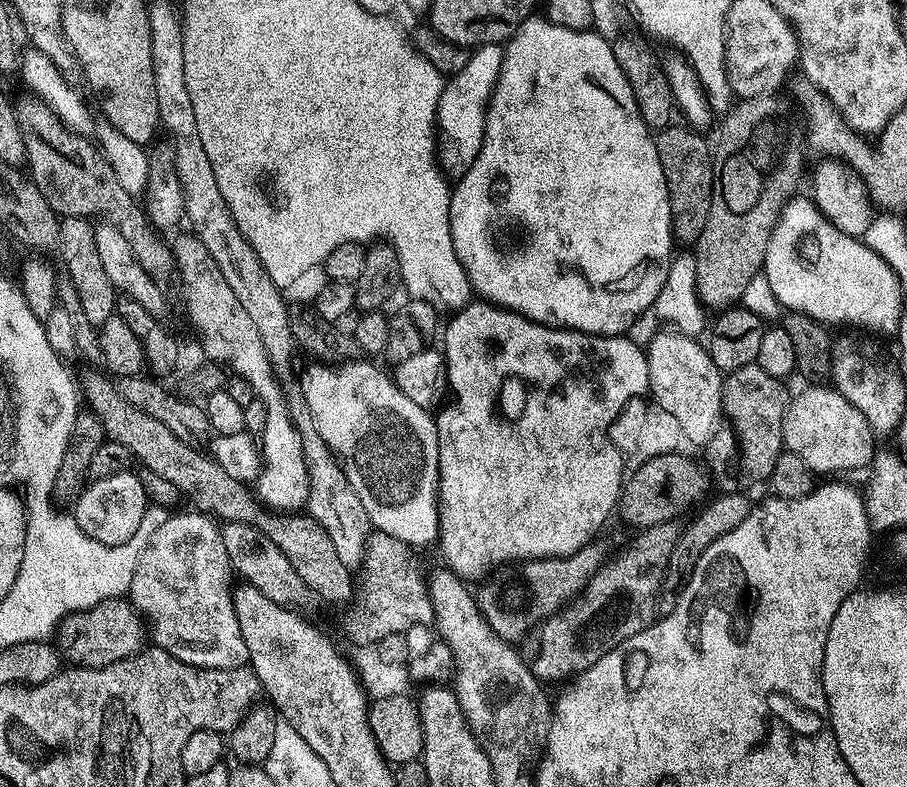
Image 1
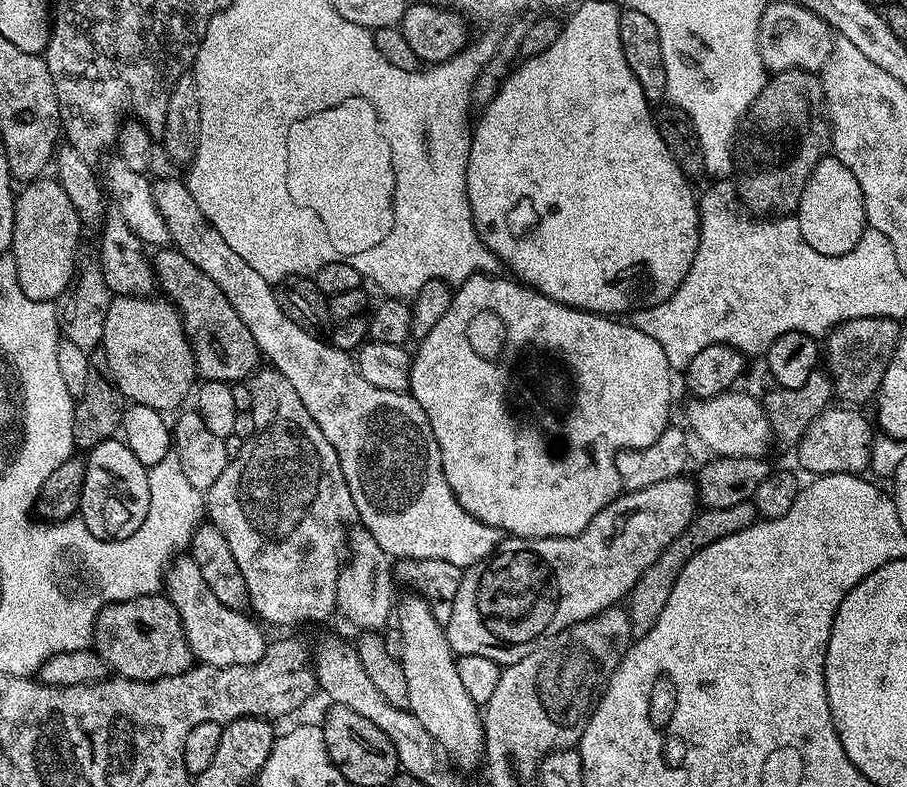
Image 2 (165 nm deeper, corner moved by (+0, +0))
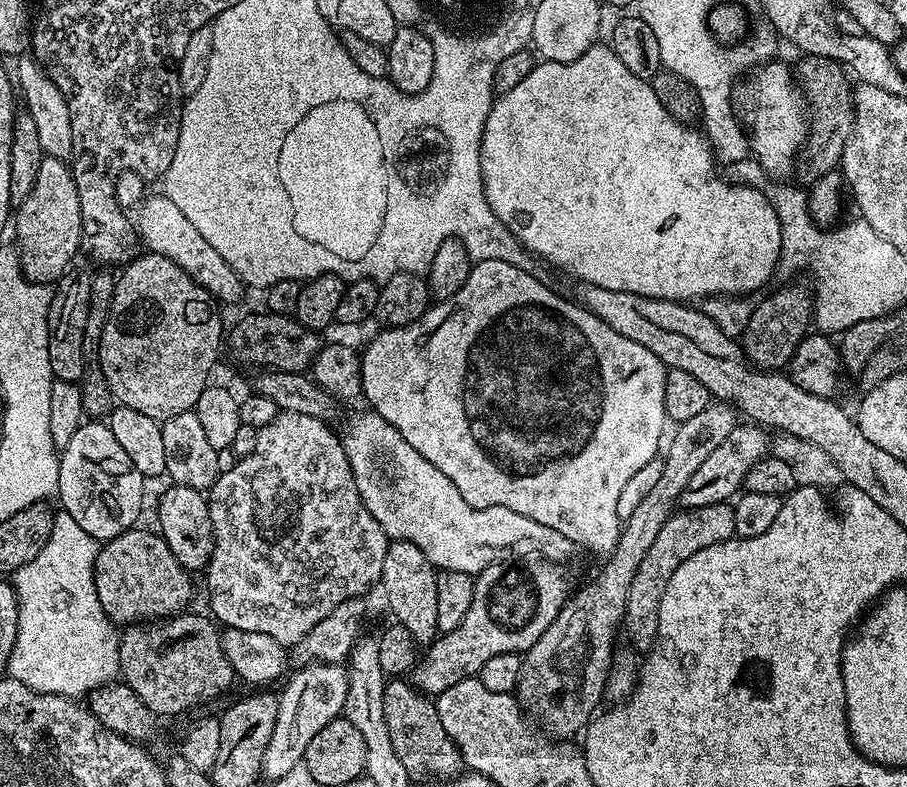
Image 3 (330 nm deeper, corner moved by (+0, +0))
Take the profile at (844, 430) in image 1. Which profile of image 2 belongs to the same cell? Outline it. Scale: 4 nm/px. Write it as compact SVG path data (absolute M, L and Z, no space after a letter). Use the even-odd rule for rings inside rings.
M830 406L818 414L794 448L801 466L816 476L863 473L872 462L874 431L860 412L852 406Z

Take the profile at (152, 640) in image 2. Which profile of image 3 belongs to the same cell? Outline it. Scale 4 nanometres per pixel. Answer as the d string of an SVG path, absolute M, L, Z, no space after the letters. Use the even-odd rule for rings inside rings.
M185 610L176 613L175 616L167 618L157 618L151 622L141 622L133 624L123 629L120 636L120 676L123 683L130 686L130 690L134 690L134 694L138 694L138 698L142 698L142 702L146 702L146 706L150 711L156 713L157 717L164 718L164 716L180 716L183 712L191 710L195 704L200 704L203 700L212 700L215 696L220 696L228 687L231 686L232 680L234 681L234 673L230 662L226 658L226 654L222 650L222 632L218 627L217 621L211 615L199 616L198 613L192 612L193 610Z

